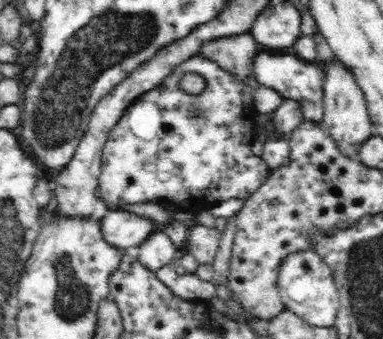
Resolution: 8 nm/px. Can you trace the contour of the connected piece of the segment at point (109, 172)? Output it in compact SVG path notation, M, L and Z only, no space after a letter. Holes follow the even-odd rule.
M196 54L175 66L154 90L138 96L109 132L102 153L99 195L113 207L162 200L179 211L197 214L229 198L245 200L254 194L264 185L270 171L261 157L254 155L250 149L254 142L252 131L257 116L253 92L251 86L240 82L213 59ZM186 72L206 78L202 94L192 96L179 87L180 78Z

